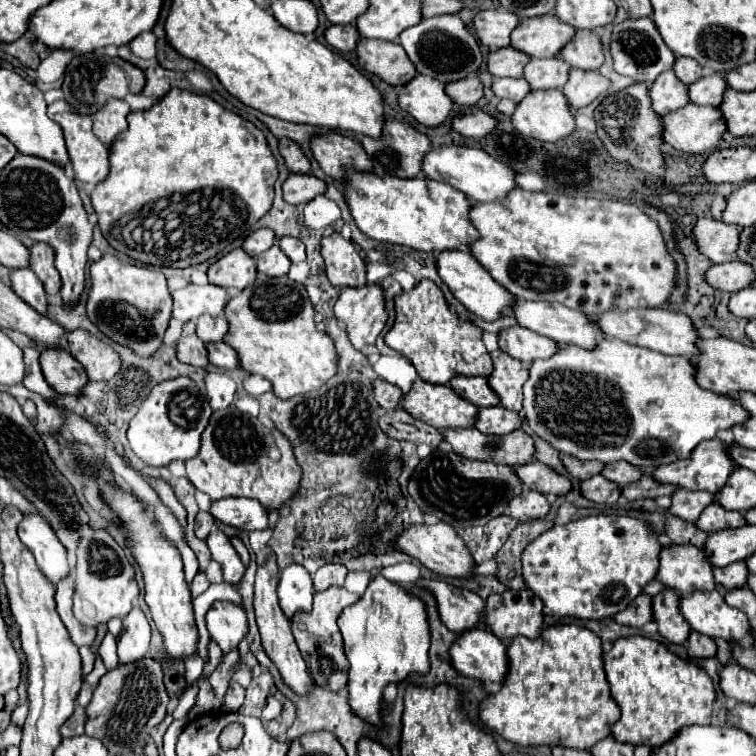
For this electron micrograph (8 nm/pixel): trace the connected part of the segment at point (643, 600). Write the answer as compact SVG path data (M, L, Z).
M640 593L622 613L614 615L614 621L628 627L642 627L652 619L652 597Z

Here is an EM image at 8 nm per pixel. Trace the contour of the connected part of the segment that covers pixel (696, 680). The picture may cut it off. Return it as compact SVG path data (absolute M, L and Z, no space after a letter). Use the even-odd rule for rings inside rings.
M640 635L616 639L612 649L604 653L604 671L612 699L622 711L620 719L610 725L616 741L658 747L670 741L680 727L710 725L716 699L712 679L702 667L680 659L662 643Z

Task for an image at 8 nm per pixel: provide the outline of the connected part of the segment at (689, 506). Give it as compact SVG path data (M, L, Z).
M676 489L672 495L672 505L670 513L676 515L682 521L696 521L698 515L714 501L714 495L706 491L686 491L686 489Z

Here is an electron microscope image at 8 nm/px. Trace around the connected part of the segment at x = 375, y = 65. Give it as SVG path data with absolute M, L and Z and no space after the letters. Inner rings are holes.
M360 39L356 45L356 57L364 71L380 77L388 85L406 85L416 75L412 61L398 43Z

